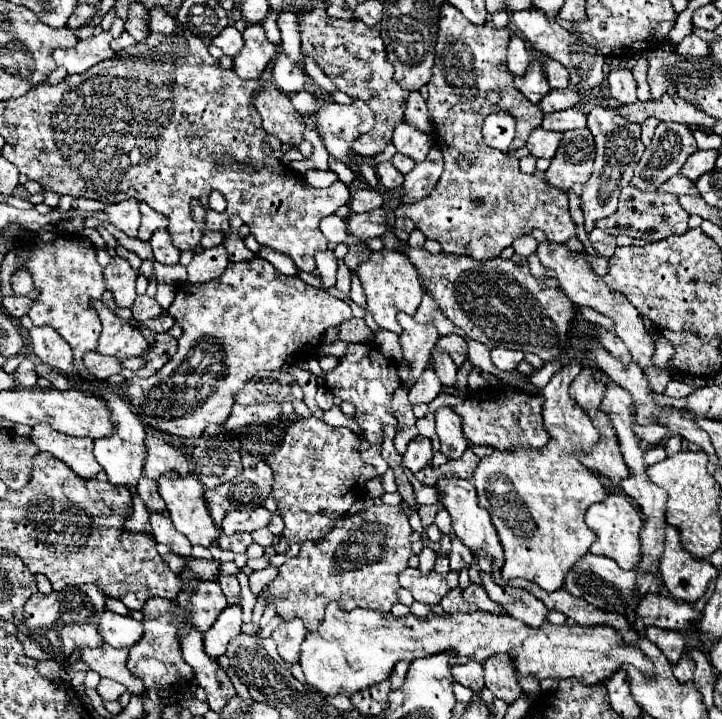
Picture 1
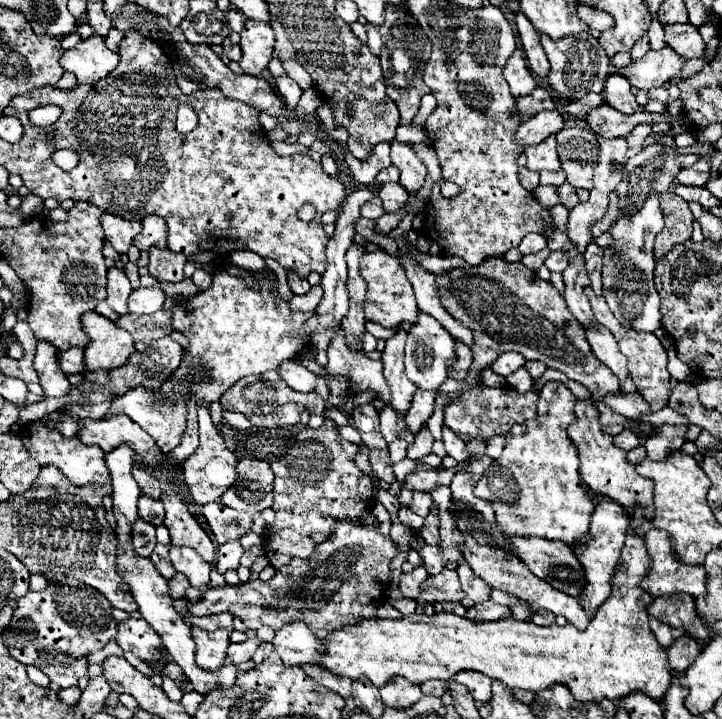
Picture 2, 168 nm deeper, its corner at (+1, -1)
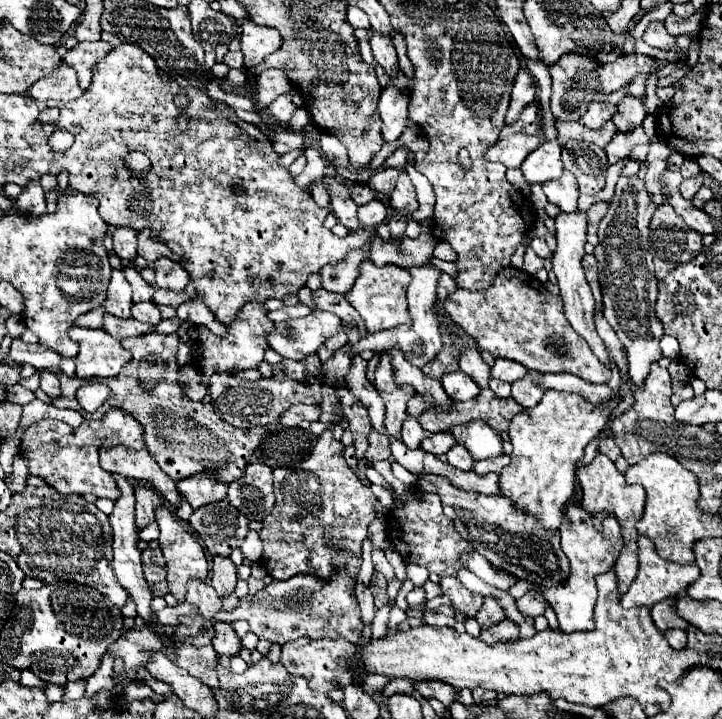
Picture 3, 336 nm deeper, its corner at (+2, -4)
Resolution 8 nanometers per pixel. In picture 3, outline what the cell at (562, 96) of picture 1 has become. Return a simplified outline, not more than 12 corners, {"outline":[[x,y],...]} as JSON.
{"outline":[[594,104],[582,116],[586,124],[610,120],[614,104]]}

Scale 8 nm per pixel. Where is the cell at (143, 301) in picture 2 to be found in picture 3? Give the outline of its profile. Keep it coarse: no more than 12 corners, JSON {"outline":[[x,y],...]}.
{"outline":[[152,300],[132,306],[132,318],[158,324],[158,306]]}

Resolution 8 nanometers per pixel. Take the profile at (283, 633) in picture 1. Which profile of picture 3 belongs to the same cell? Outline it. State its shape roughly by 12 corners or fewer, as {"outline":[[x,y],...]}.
{"outline":[[298,638],[280,662],[310,688],[328,694],[354,682],[348,640]]}

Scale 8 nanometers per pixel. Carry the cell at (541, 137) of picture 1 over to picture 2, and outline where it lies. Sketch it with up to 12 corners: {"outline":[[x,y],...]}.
{"outline":[[555,135],[527,147],[529,171],[559,171]]}

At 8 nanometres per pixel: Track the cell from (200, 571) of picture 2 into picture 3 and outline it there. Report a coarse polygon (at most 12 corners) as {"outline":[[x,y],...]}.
{"outline":[[188,580],[186,602],[212,620],[222,608],[218,594],[206,580]]}

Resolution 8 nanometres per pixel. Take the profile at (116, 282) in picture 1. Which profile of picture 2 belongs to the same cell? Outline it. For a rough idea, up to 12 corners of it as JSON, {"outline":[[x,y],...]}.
{"outline":[[123,269],[107,271],[107,303],[119,315],[129,313],[133,287]]}

